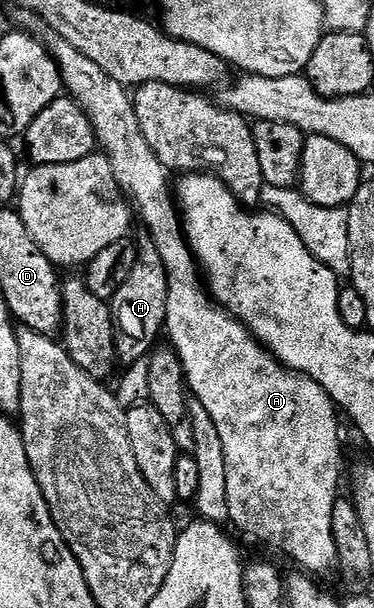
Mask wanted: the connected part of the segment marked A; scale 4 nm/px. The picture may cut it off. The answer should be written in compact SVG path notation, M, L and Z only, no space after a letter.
M50 35L48 39L47 47L61 72L64 91L87 114L93 133L97 135L100 151L111 162L111 170L115 170L115 182L119 182L132 207L141 211L144 231L155 242L159 258L163 258L163 266L167 270L164 335L167 340L169 336L168 343L183 362L190 393L211 414L219 432L226 458L228 523L234 524L243 535L286 552L295 563L306 568L302 568L306 573L329 572L332 568L334 571L339 564L339 536L333 533L333 511L337 508L337 487L341 484L341 428L337 425L337 405L319 382L304 376L302 372L291 371L276 360L268 348L258 342L241 325L241 321L225 311L203 287L199 265L185 238L171 180L169 184L171 172L155 156L155 151L151 150L143 136L139 118L133 109L130 89L103 74L103 70L99 70L87 54L81 54L75 46L71 46L71 42L55 35Z

